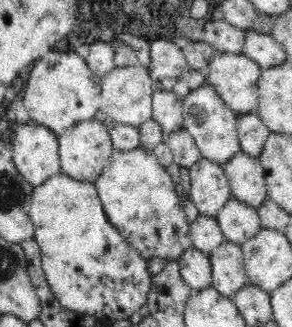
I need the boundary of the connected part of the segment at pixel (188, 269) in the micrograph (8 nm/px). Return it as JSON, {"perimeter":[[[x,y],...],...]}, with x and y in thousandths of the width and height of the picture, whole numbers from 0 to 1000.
{"perimeter":[[[658,755],[603,801],[613,807],[620,847],[661,893],[719,878],[726,817],[712,780]]]}

